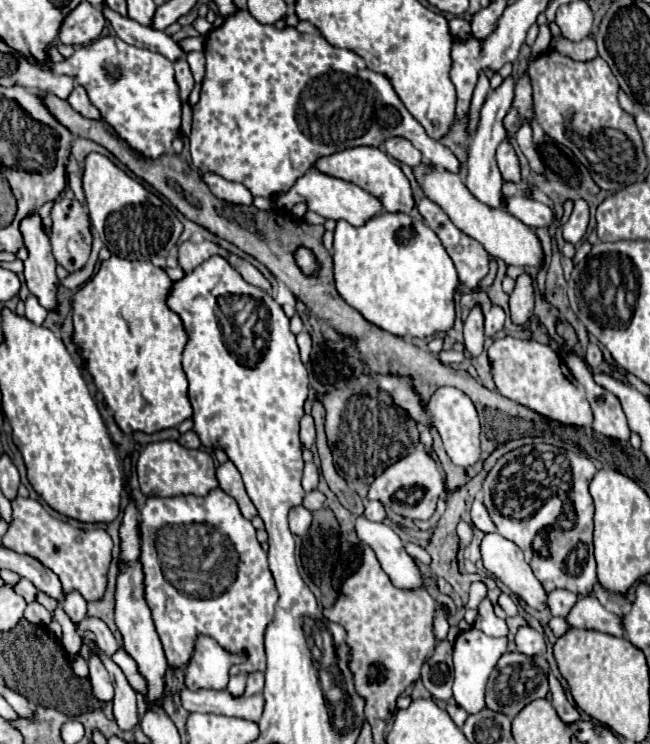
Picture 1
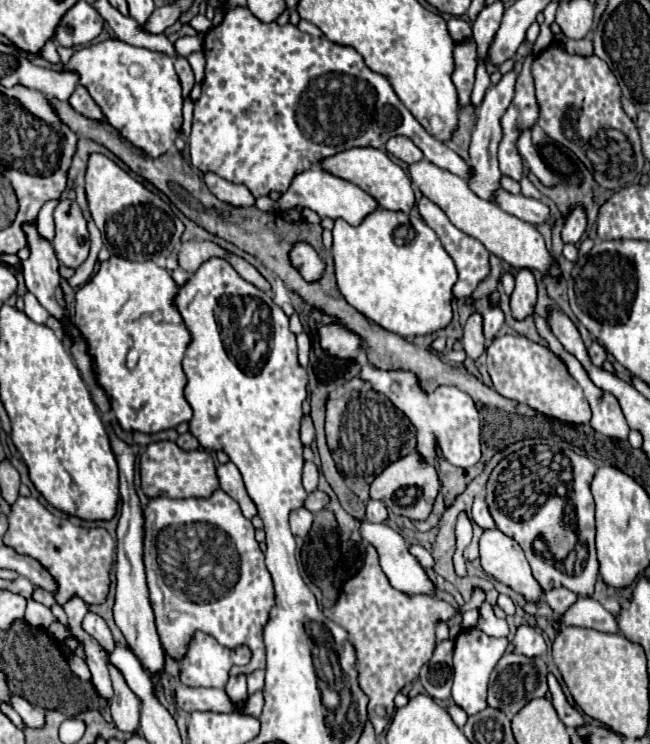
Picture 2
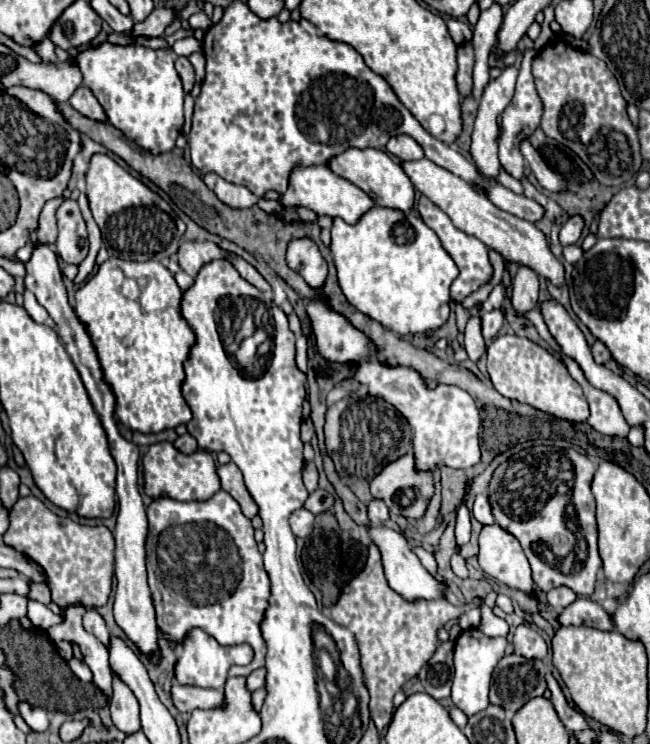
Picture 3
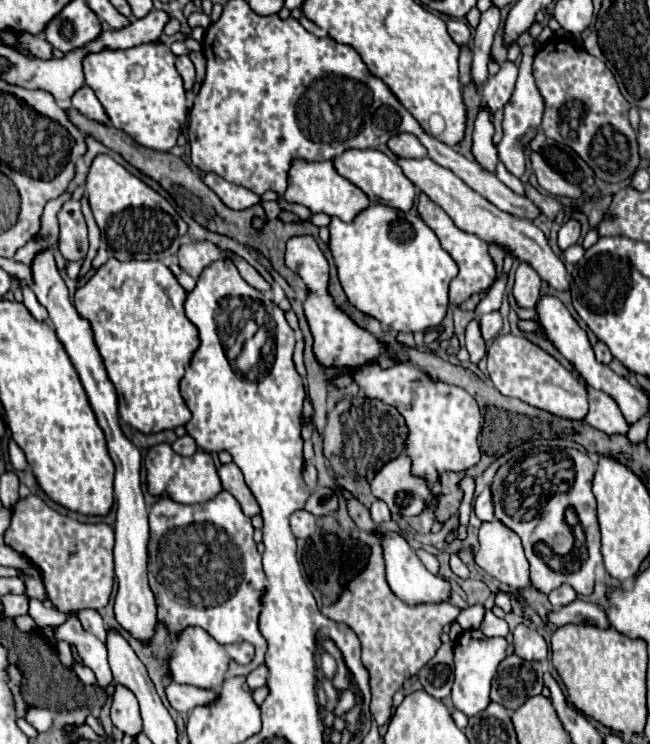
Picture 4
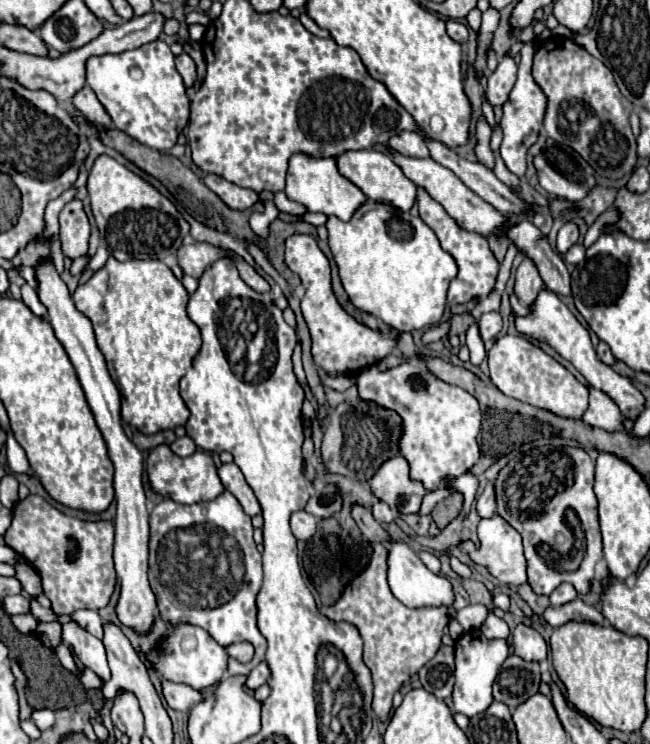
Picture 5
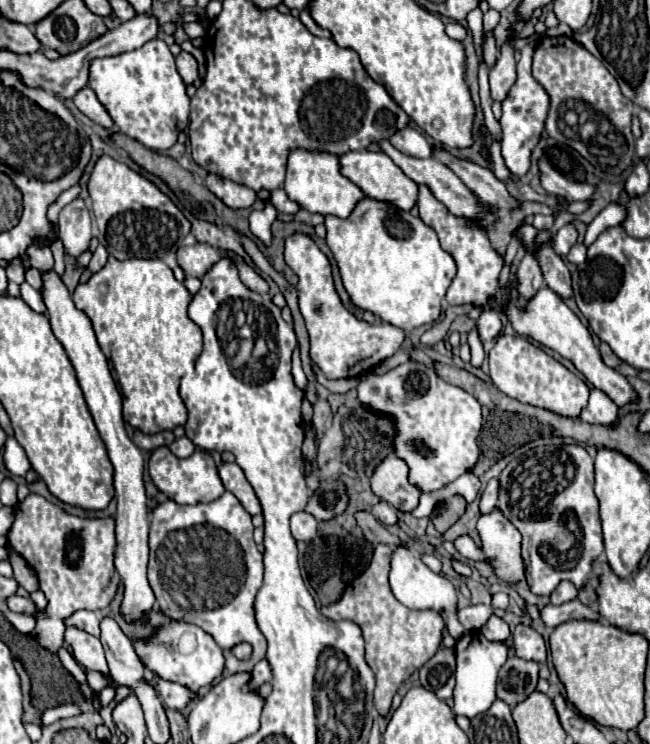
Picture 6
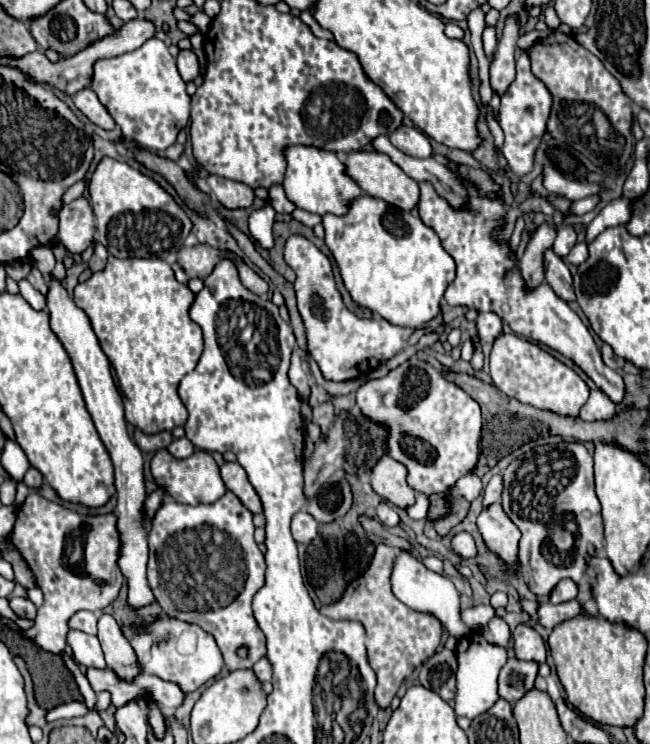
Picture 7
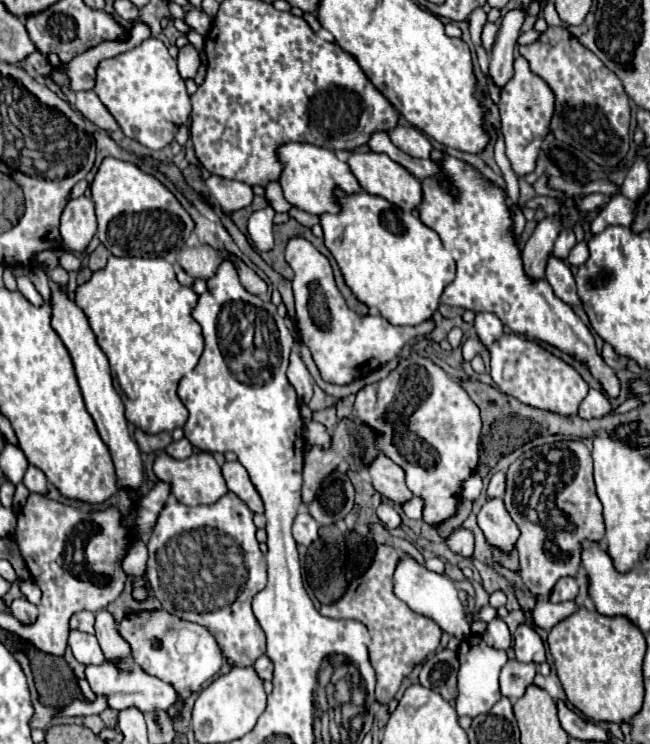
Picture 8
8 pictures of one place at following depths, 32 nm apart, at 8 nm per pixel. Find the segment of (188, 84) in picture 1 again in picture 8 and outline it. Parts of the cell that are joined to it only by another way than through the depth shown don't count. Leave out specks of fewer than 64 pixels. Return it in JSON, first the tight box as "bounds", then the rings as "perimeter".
{"bounds":[178,44,200,80],"perimeter":[[[186,44],[184,48],[180,48],[180,52],[178,52],[178,72],[180,72],[180,76],[184,80],[194,78],[198,66],[200,66],[198,50],[192,44]]]}

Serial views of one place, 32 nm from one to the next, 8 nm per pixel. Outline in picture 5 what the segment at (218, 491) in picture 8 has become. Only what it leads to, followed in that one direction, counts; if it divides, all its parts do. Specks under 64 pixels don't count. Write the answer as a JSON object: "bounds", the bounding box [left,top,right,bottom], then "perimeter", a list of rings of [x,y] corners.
{"bounds":[146,444,224,504],"perimeter":[[[162,444],[162,446],[154,448],[154,450],[150,450],[146,466],[148,466],[148,478],[150,478],[152,488],[158,494],[162,494],[166,498],[172,498],[178,504],[208,502],[208,500],[214,500],[216,496],[220,496],[224,492],[224,486],[222,486],[222,482],[218,478],[214,460],[204,450],[196,450],[192,456],[180,458],[166,444]]]}

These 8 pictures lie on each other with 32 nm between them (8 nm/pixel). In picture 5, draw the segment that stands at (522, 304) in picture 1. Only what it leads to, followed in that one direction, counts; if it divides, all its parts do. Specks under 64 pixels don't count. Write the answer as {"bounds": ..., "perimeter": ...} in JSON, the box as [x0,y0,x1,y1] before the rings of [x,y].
{"bounds":[514,256,544,306],"perimeter":[[[526,256],[526,258],[522,260],[522,264],[518,266],[518,270],[516,270],[514,294],[516,294],[526,306],[530,306],[530,304],[536,300],[536,296],[538,296],[538,292],[540,292],[542,286],[544,286],[544,282],[542,282],[542,278],[540,278],[540,274],[538,274],[538,268],[536,268],[534,262]]]}

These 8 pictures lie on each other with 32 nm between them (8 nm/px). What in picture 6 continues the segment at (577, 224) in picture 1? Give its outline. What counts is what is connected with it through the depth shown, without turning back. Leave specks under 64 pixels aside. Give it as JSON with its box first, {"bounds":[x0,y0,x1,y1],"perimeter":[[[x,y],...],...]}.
{"bounds":[552,224,578,258],"perimeter":[[[566,224],[566,226],[560,228],[558,234],[556,234],[556,240],[554,240],[554,244],[552,244],[554,252],[564,258],[564,256],[570,252],[570,248],[576,244],[576,238],[578,238],[576,228],[574,228],[572,224]]]}

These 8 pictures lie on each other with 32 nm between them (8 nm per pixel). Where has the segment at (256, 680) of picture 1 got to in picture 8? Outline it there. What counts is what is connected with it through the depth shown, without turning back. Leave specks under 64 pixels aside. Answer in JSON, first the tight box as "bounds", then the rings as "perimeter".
{"bounds":[254,654,274,680],"perimeter":[[[262,654],[262,656],[254,662],[254,668],[256,668],[256,672],[258,672],[258,676],[260,676],[262,680],[272,680],[272,670],[274,670],[274,666],[272,666],[272,660],[270,660],[266,654]]]}

